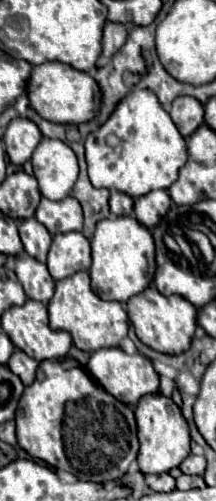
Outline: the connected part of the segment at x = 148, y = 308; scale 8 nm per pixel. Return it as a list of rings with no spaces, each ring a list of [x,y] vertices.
[[[150,285],[148,289],[144,289],[144,293],[138,293],[126,305],[128,305],[130,323],[134,325],[138,339],[148,347],[152,347],[154,351],[178,355],[190,347],[190,341],[196,329],[196,307],[188,299],[180,295],[164,297],[158,293],[154,285]]]

